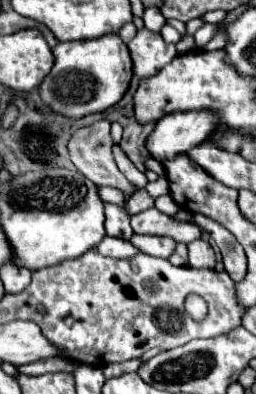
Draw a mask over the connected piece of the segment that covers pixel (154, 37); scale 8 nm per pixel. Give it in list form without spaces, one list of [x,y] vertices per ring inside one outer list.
[[[146,27],[128,41],[128,49],[134,61],[134,75],[140,79],[152,77],[176,57],[176,47],[164,43],[160,33],[152,33]]]

